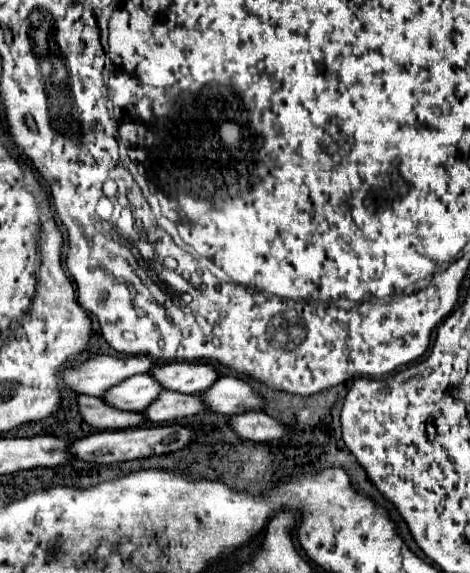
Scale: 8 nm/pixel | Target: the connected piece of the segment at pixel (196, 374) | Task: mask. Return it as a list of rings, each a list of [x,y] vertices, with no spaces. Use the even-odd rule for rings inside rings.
[[[171,362],[151,368],[149,376],[153,376],[161,388],[179,392],[179,394],[195,394],[207,390],[219,374],[209,364],[189,364],[189,362]]]

